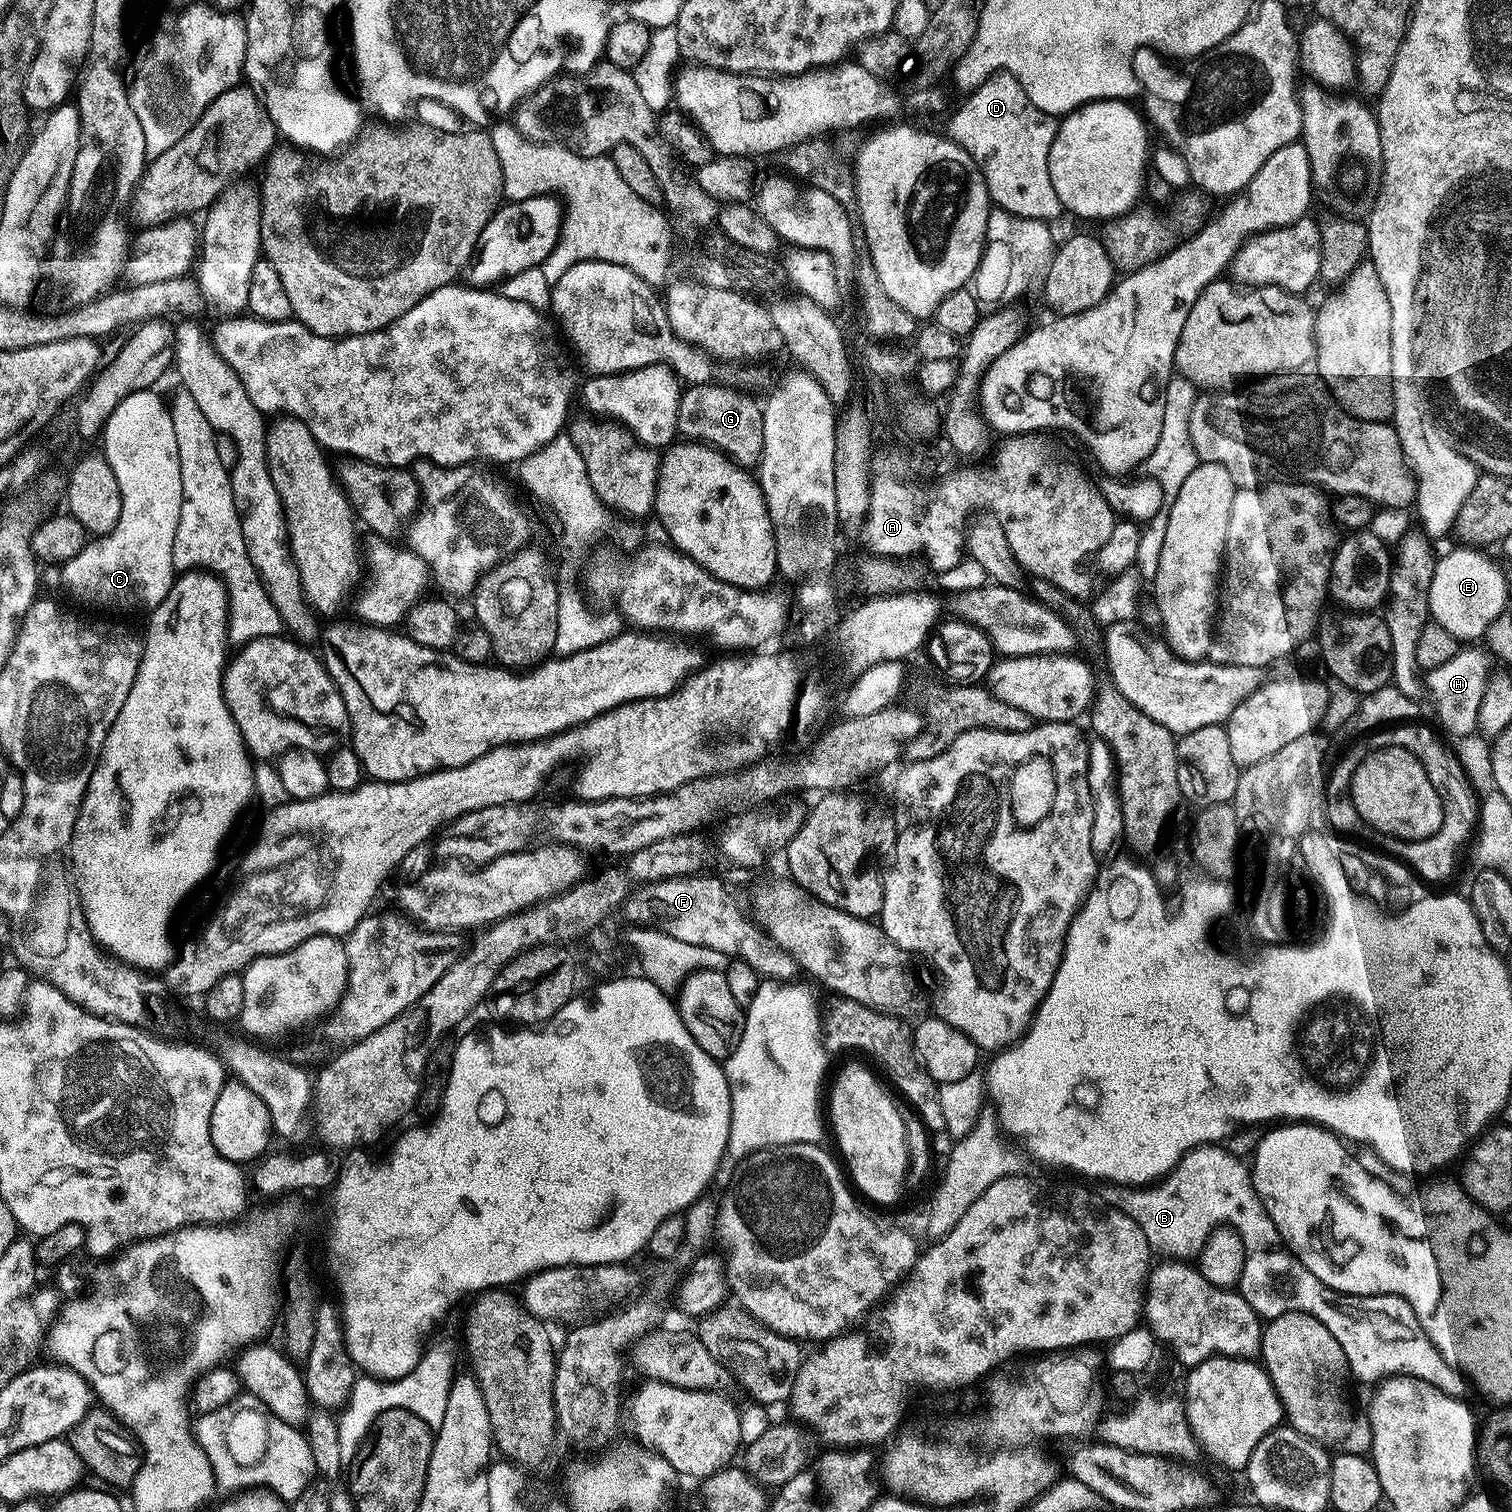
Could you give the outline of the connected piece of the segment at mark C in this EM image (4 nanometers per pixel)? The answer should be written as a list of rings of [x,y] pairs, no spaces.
[[[156,390],[131,393],[128,397],[122,398],[117,408],[110,414],[102,429],[104,438],[104,449],[102,455],[107,460],[110,470],[114,472],[114,478],[118,478],[118,490],[122,494],[122,514],[118,514],[118,522],[114,530],[102,537],[95,537],[85,543],[82,550],[74,558],[70,558],[59,569],[60,580],[64,588],[80,604],[92,604],[94,606],[106,606],[108,608],[142,608],[153,609],[160,605],[162,600],[169,593],[170,586],[176,577],[176,567],[173,562],[174,534],[178,530],[178,514],[182,510],[182,466],[178,462],[178,438],[174,438],[174,422],[169,405],[159,396]]]

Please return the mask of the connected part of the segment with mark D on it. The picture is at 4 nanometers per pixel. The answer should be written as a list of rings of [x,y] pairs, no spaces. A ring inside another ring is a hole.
[[[997,72],[977,83],[971,89],[972,97],[960,104],[960,109],[948,120],[947,135],[957,144],[964,148],[970,158],[982,170],[986,178],[988,193],[993,205],[997,209],[1006,211],[1022,219],[1038,219],[1047,222],[1054,222],[1062,216],[1060,199],[1054,194],[1054,182],[1050,182],[1050,146],[1056,137],[1058,127],[1057,117],[1038,110],[1026,98],[1026,90],[1009,72]]]

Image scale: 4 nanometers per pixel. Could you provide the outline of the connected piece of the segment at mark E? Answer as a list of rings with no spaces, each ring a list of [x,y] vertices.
[[[1476,546],[1452,548],[1437,559],[1430,578],[1428,611],[1431,619],[1442,630],[1450,630],[1461,642],[1476,642],[1485,630],[1509,607],[1508,580],[1504,572],[1487,556],[1487,551]]]

